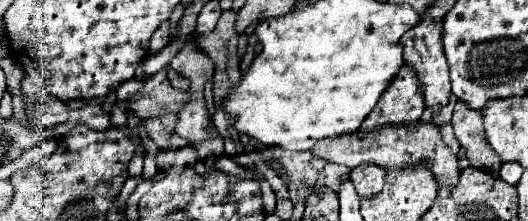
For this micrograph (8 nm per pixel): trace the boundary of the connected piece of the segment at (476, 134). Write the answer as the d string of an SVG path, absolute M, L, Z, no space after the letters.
M457 102L451 124L453 124L455 136L461 144L461 148L465 148L465 152L467 152L471 166L485 170L485 172L493 174L495 178L499 178L497 172L503 162L497 156L497 152L493 152L493 148L489 148L489 142L485 140L485 126L483 126L481 112L469 110L465 106L465 102Z

